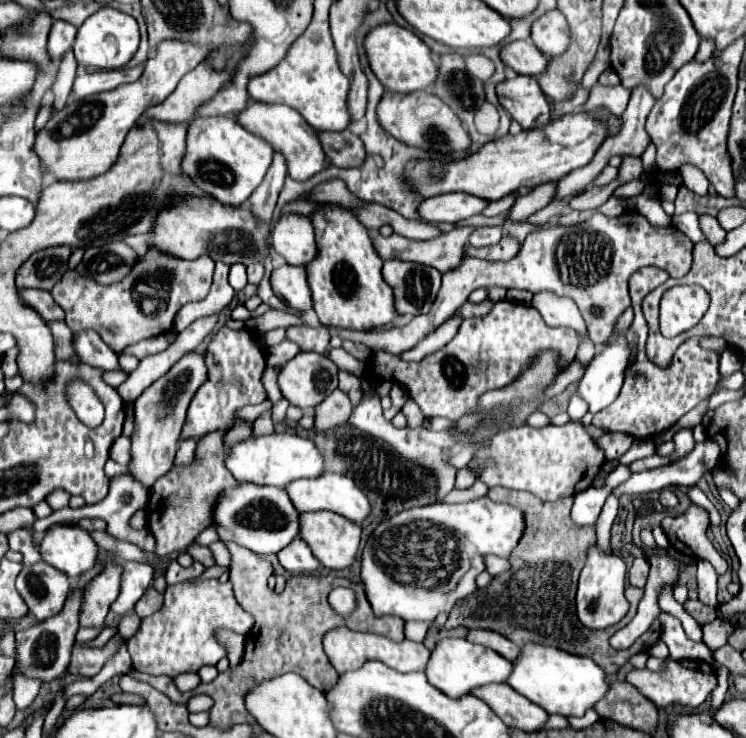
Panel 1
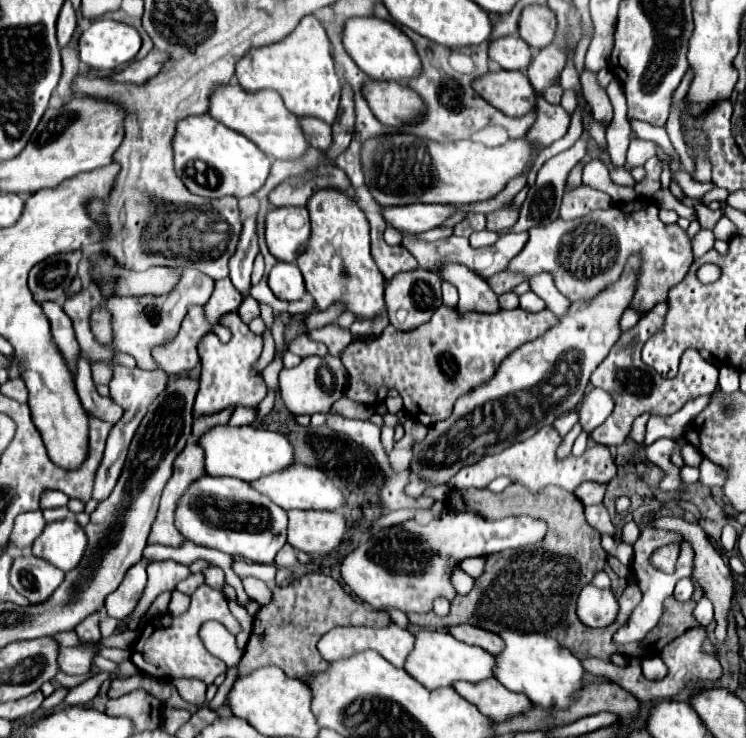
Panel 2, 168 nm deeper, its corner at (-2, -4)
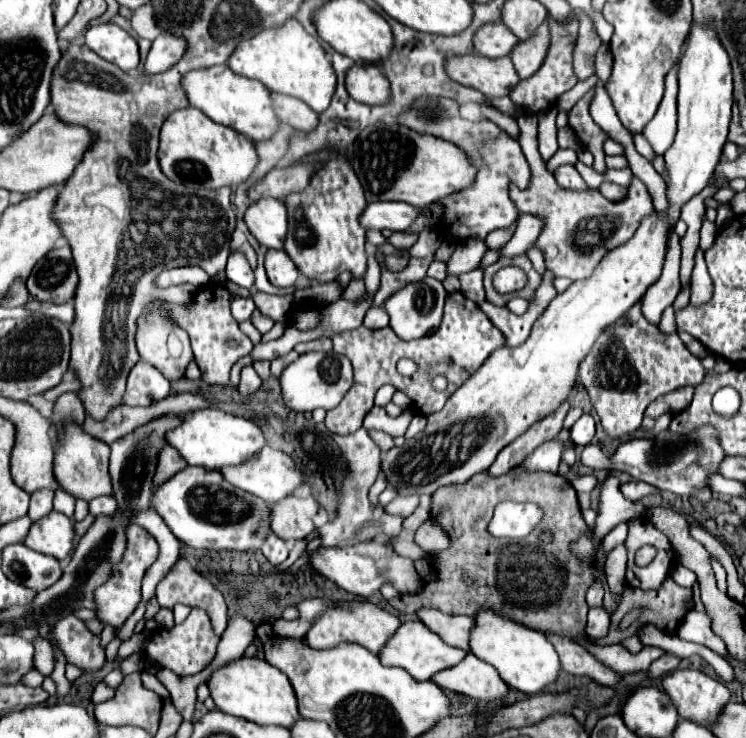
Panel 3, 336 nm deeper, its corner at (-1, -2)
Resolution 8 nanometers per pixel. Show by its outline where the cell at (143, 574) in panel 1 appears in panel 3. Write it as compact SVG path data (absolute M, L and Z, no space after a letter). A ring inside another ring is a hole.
M131 524L131 528L127 528L127 552L123 554L123 560L115 564L115 572L111 572L111 580L107 580L107 584L101 584L95 590L95 608L97 608L95 616L103 626L121 628L123 622L135 612L135 608L141 602L141 580L147 568L157 560L157 556L159 556L159 546L155 538L145 528Z

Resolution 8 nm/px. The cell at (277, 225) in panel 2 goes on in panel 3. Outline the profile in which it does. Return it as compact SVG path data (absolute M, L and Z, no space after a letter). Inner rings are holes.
M263 198L251 202L243 220L259 244L275 250L283 248L287 234L287 208L283 200Z

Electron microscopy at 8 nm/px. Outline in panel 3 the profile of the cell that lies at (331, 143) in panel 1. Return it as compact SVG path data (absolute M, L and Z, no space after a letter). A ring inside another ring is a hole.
M271 92L271 102L275 104L275 114L279 116L281 122L297 128L297 130L313 130L319 122L317 112L313 112L307 104L303 104L297 98L283 96L279 92Z

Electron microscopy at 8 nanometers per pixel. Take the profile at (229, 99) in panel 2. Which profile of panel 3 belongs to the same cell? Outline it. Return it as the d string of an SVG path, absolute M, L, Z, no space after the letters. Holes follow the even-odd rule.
M227 64L215 68L199 68L183 76L183 88L191 106L205 112L211 120L231 126L233 130L245 134L251 140L265 140L273 136L279 126L279 118L271 106L271 92L259 82L231 72Z

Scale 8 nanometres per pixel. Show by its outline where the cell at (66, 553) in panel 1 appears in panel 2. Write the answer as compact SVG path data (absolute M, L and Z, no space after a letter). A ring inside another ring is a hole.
M68 516L64 520L46 524L44 532L32 544L32 554L68 572L80 564L86 546L86 532L80 528L74 516Z

